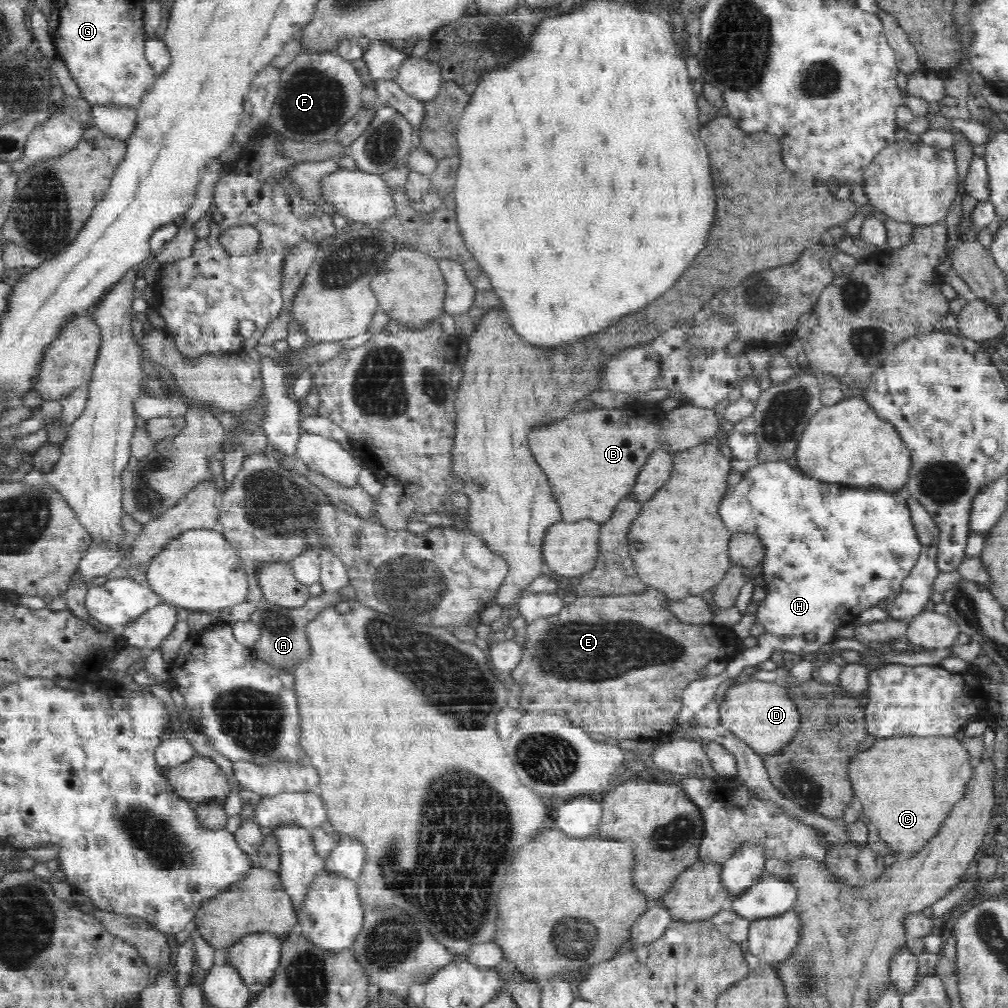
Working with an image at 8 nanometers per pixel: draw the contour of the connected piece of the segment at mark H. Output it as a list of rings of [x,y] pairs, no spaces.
[[[782,461],[773,463],[753,463],[744,475],[742,475],[742,479],[737,484],[730,485],[730,489],[726,493],[725,498],[726,500],[721,504],[722,508],[720,508],[720,516],[722,516],[722,520],[726,522],[726,526],[728,526],[728,528],[730,528],[734,533],[757,533],[758,537],[762,539],[762,543],[766,544],[766,556],[763,559],[763,571],[761,575],[763,576],[764,588],[767,590],[767,596],[764,600],[758,603],[757,613],[755,614],[762,626],[764,626],[764,632],[757,636],[759,645],[752,649],[744,648],[743,652],[740,653],[740,656],[736,656],[736,658],[727,662],[727,668],[724,672],[718,675],[706,676],[699,678],[698,680],[693,680],[685,688],[685,691],[682,694],[682,712],[679,712],[679,717],[677,718],[678,727],[674,730],[673,734],[670,735],[672,740],[675,738],[674,735],[678,731],[685,730],[686,722],[688,722],[694,714],[700,712],[702,708],[714,700],[714,694],[716,694],[718,686],[720,686],[724,680],[735,678],[744,672],[746,667],[756,667],[757,665],[769,660],[773,652],[776,650],[781,650],[782,652],[793,652],[803,657],[812,657],[823,652],[827,648],[828,644],[835,639],[834,630],[836,630],[838,626],[852,623],[853,619],[857,614],[860,614],[864,608],[868,608],[868,606],[872,605],[883,604],[884,600],[886,600],[889,595],[896,595],[900,592],[904,578],[910,574],[910,571],[916,565],[916,562],[918,562],[918,558],[920,558],[920,554],[924,548],[923,544],[918,541],[913,516],[911,515],[911,510],[907,503],[908,496],[903,492],[903,490],[866,490],[866,488],[843,486],[838,483],[823,483],[815,478],[806,476],[799,469],[790,467],[786,461]]]

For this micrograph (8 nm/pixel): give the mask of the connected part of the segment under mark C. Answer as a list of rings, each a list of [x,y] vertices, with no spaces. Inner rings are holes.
[[[895,736],[874,740],[874,746],[852,758],[848,766],[854,800],[862,804],[863,817],[876,824],[883,841],[901,857],[912,857],[939,833],[938,830],[950,818],[956,804],[965,799],[975,767],[970,764],[972,760],[963,743],[955,737]]]

